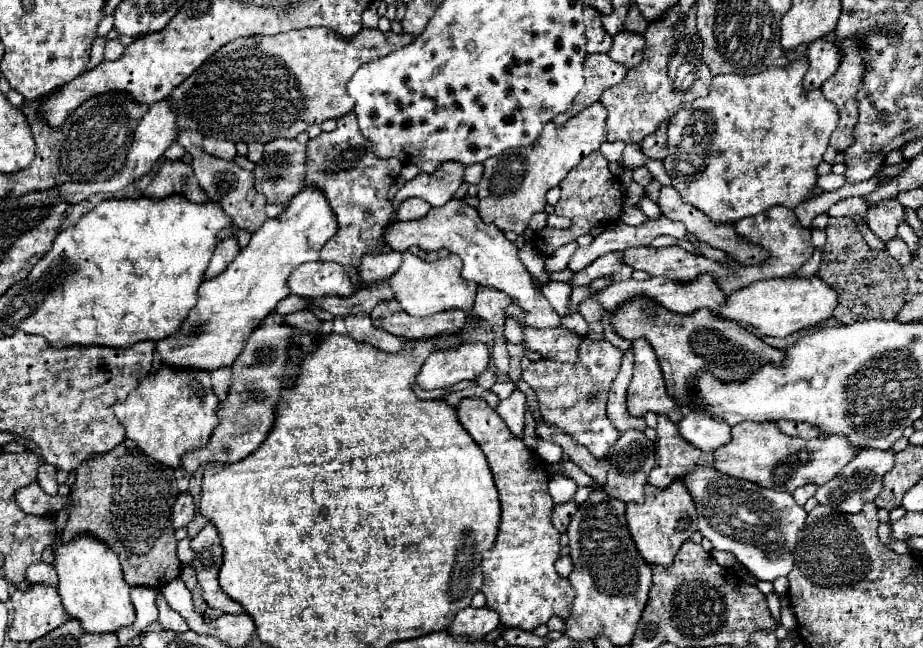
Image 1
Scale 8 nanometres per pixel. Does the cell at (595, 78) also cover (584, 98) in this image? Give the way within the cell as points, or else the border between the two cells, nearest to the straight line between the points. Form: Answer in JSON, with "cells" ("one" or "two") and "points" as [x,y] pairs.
{"cells":"one","points":[[592,89]]}

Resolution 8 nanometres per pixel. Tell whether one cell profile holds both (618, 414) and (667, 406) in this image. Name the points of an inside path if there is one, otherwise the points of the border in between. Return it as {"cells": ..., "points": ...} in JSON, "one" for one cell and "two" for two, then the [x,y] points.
{"cells":"two","points":[[631,349],[634,353],[634,363],[633,376],[630,385],[627,389],[627,409],[632,416],[644,417]]}

